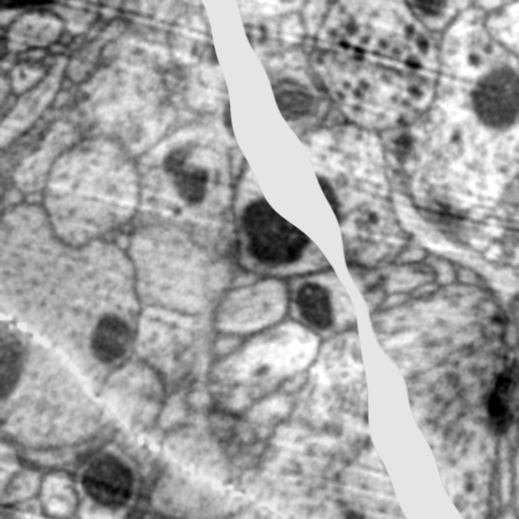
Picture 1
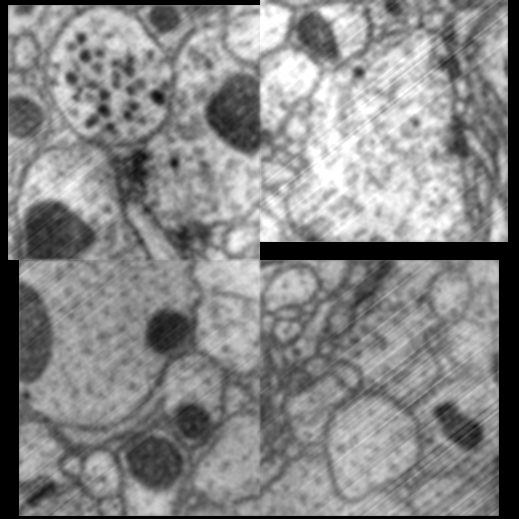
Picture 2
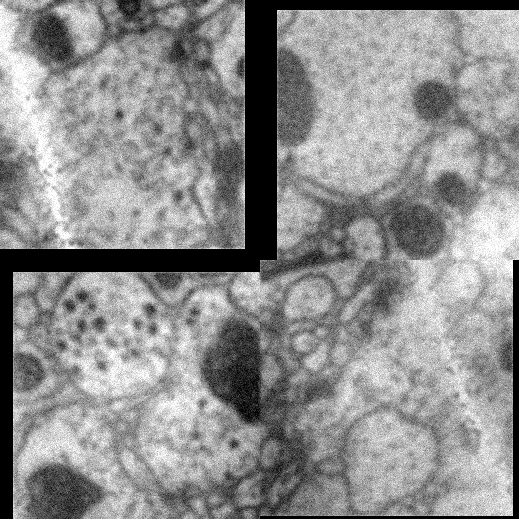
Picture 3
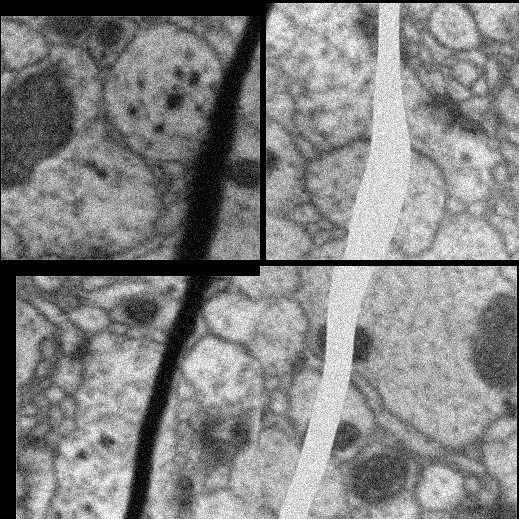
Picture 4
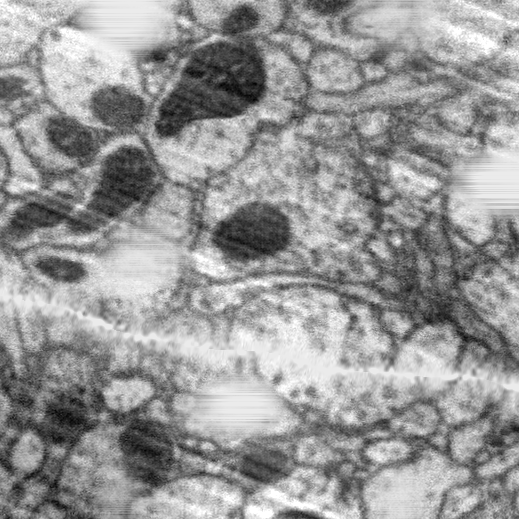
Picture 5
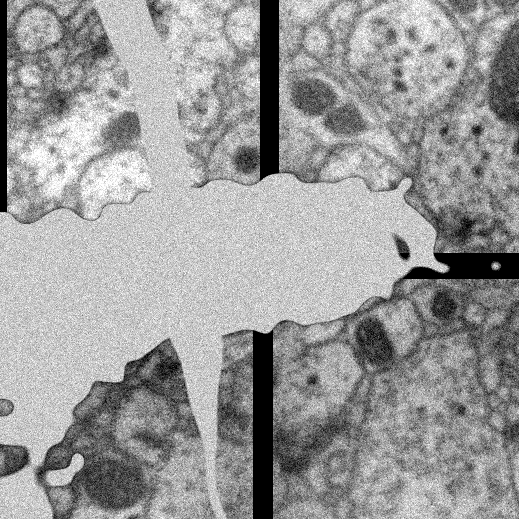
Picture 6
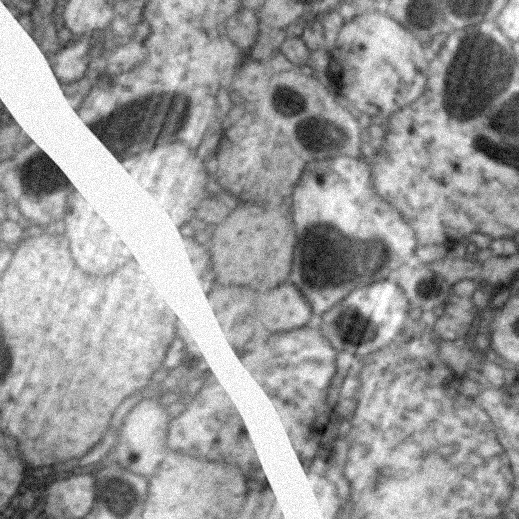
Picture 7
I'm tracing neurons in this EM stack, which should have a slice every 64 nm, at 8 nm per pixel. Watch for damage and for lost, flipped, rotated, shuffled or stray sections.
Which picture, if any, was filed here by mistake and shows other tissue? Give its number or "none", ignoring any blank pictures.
5

